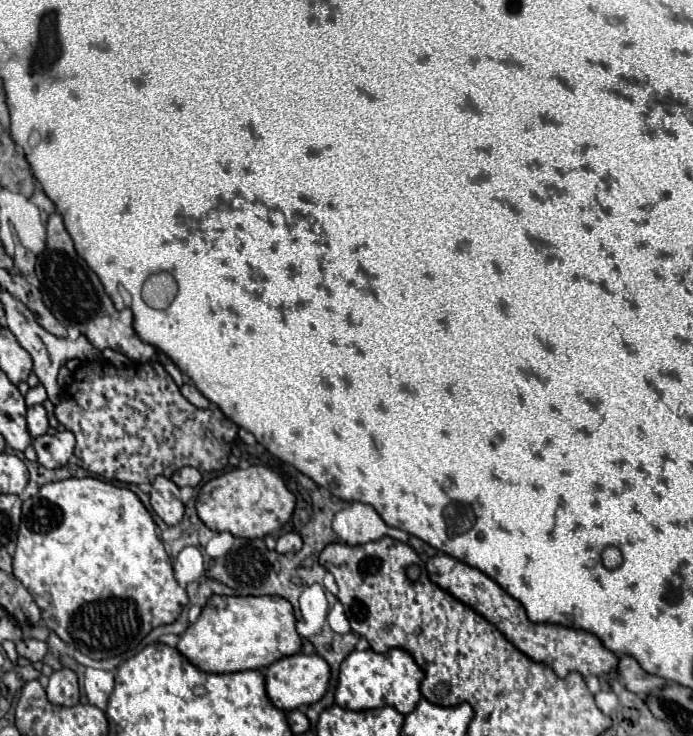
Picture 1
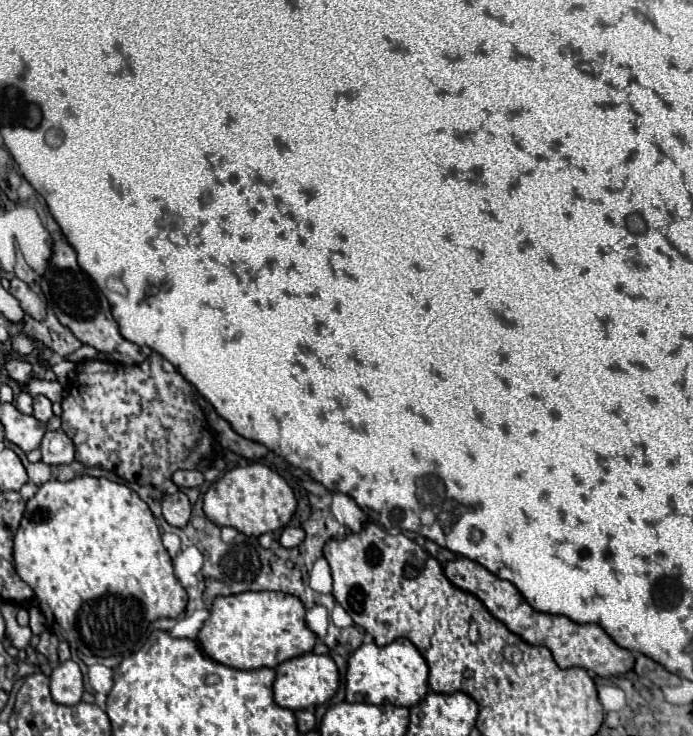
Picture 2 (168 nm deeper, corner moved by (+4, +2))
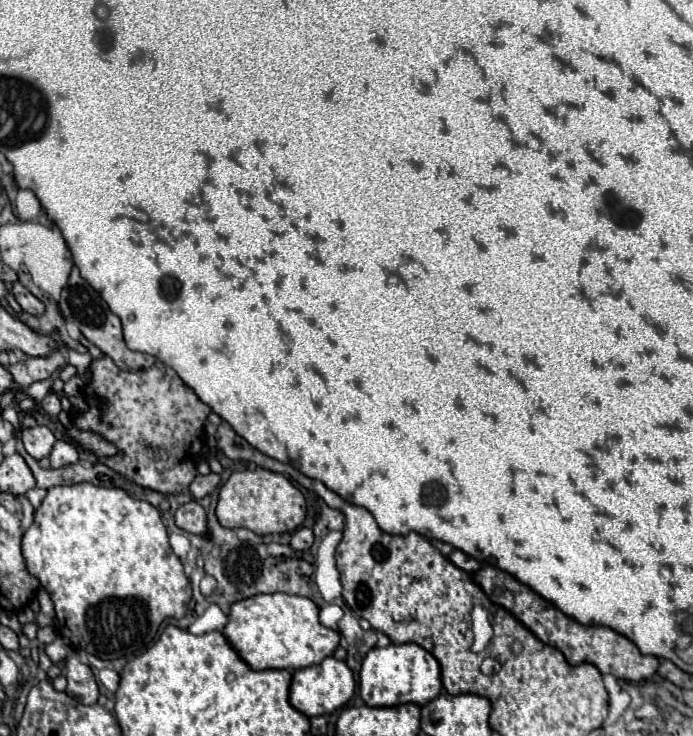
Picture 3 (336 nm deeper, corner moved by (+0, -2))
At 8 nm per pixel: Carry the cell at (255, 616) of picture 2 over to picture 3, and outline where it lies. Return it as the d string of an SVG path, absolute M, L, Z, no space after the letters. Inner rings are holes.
M269 593L255 595L231 605L229 623L223 633L241 657L253 669L303 669L319 665L325 657L331 657L339 645L341 633L319 623L319 607L309 597Z

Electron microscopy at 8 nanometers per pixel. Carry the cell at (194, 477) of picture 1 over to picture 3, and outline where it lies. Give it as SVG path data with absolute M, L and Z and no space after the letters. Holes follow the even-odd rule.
M209 473L209 475L197 475L195 479L193 479L193 483L191 483L191 493L193 493L193 497L195 499L201 499L201 497L205 497L205 495L209 495L217 485L219 485L219 481L221 481L221 477L217 475L217 473Z

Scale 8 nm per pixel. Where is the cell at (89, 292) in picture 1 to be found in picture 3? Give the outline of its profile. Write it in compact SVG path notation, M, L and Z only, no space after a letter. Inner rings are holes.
M73 267L71 277L69 277L69 285L65 287L65 291L61 293L61 301L59 301L59 309L61 315L69 321L75 323L81 333L93 343L97 345L105 355L109 355L117 367L125 369L125 371L137 371L137 369L149 369L155 363L155 357L147 355L147 353L139 353L139 351L131 351L127 349L125 341L123 341L123 333L121 333L121 321L117 315L111 313L111 309L107 307L107 303L101 299L101 295L89 287L89 283L79 275L79 269Z

